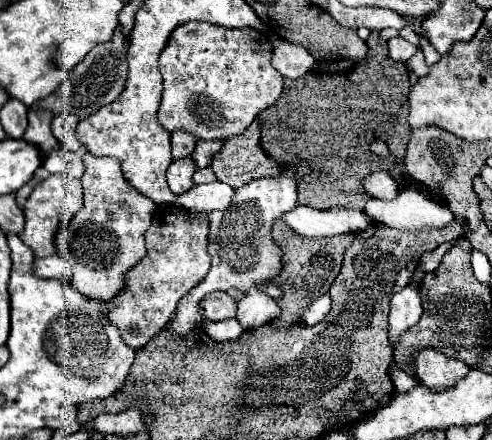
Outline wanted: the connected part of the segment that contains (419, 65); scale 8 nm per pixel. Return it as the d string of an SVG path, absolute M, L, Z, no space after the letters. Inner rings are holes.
M418 47L414 56L407 62L407 67L412 70L418 77L424 77L428 74L429 66L426 65L423 53Z

